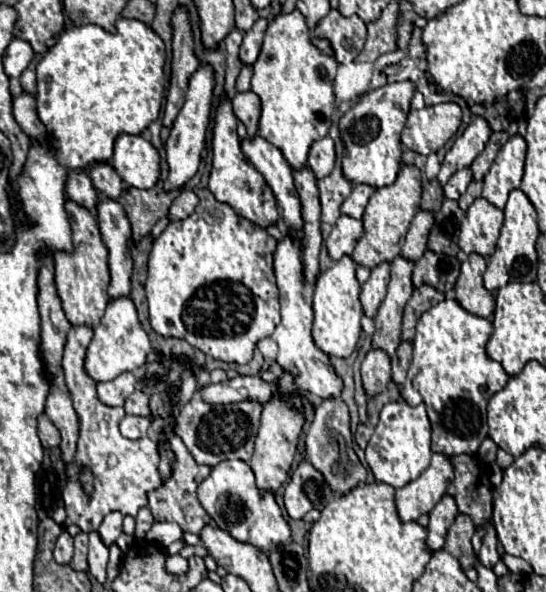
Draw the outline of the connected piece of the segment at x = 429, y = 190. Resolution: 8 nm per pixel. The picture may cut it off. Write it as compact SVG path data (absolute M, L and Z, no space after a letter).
M431 180L423 188L423 198L421 198L421 210L427 212L437 212L443 204L443 188L437 184L437 180Z

